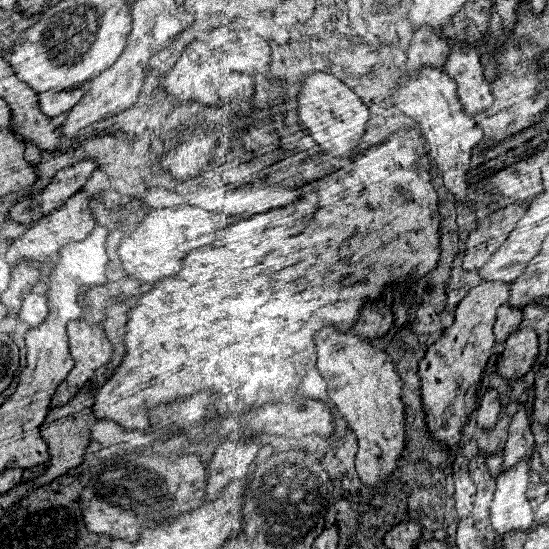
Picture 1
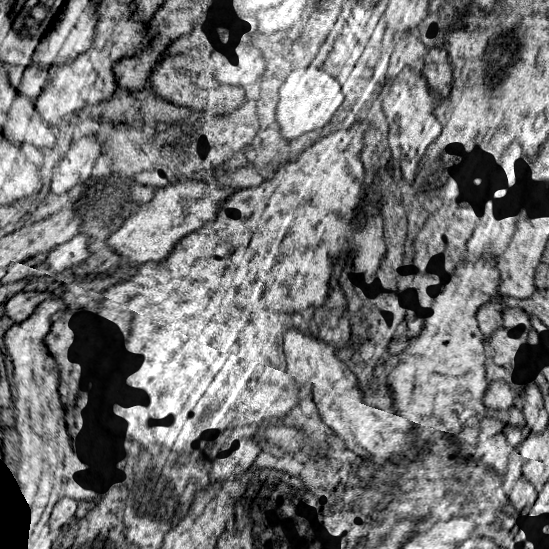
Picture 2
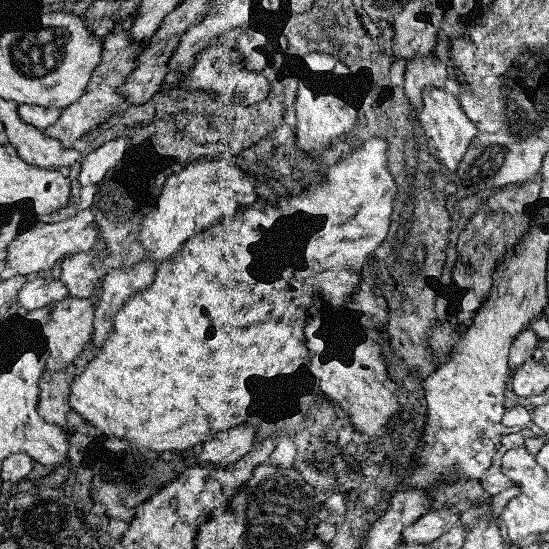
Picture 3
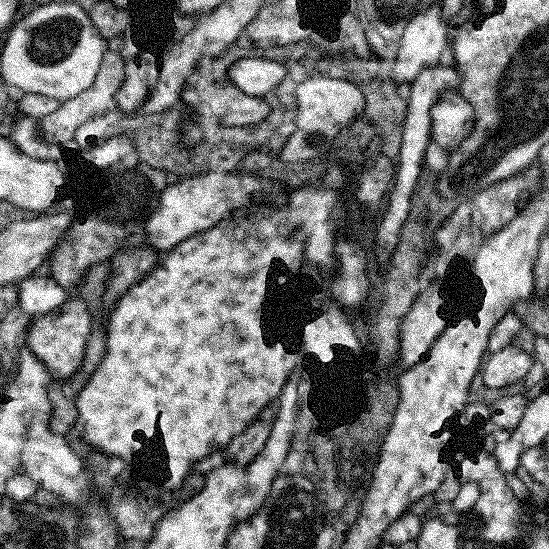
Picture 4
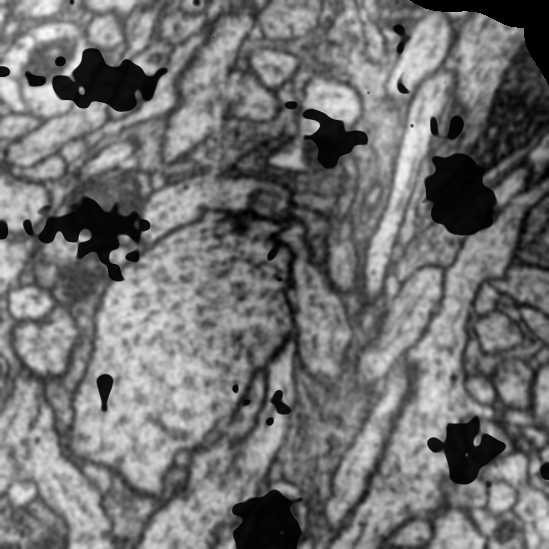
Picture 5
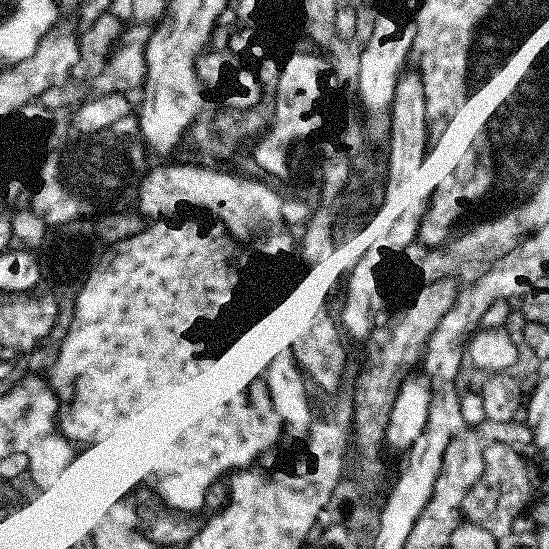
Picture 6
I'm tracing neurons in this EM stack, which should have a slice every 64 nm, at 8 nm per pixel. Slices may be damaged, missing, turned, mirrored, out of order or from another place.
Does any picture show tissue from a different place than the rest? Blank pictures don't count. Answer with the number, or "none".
none

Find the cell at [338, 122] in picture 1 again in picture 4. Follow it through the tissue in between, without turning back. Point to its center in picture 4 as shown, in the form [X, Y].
[332, 105]

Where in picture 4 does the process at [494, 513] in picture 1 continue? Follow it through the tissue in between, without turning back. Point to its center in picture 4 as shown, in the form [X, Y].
[541, 416]

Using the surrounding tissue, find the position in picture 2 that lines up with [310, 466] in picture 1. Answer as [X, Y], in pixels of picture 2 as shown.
[298, 483]

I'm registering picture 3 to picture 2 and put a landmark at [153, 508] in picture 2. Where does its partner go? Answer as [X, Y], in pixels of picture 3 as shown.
[123, 483]

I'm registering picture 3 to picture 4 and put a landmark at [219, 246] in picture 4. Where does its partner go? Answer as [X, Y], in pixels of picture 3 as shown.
[218, 247]

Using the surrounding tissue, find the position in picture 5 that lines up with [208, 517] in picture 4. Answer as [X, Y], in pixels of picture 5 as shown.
[193, 514]

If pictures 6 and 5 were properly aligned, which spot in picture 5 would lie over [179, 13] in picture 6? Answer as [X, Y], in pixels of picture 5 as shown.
[208, 34]

